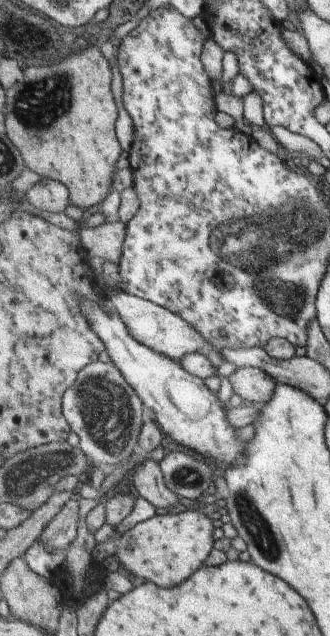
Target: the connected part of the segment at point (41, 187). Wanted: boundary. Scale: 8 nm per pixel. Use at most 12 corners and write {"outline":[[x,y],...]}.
{"outline":[[41,179],[26,192],[30,206],[65,213],[71,191]]}

